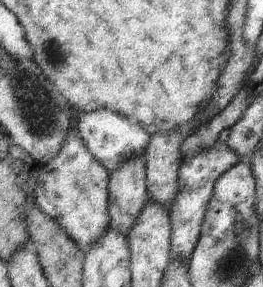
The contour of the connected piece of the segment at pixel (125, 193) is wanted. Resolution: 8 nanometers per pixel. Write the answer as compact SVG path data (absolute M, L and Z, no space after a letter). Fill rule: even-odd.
M143 155L125 162L110 175L110 227L128 235L150 201Z

